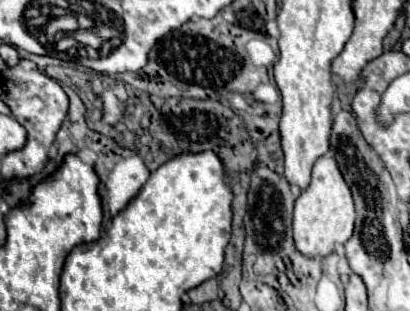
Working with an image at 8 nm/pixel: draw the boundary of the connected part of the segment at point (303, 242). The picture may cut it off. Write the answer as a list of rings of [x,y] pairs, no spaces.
[[[322,156],[316,160],[312,170],[312,182],[294,204],[294,244],[306,258],[326,258],[334,252],[336,244],[346,244],[354,232],[354,200],[348,184],[344,182],[336,160]]]

